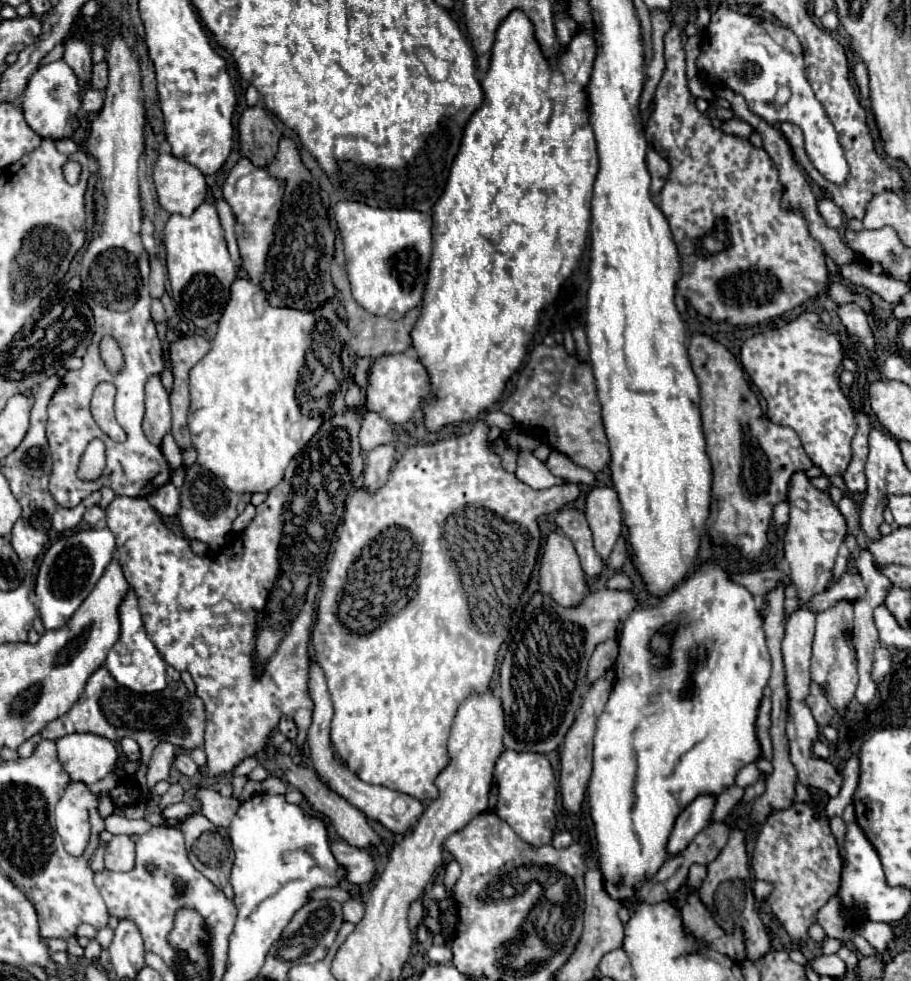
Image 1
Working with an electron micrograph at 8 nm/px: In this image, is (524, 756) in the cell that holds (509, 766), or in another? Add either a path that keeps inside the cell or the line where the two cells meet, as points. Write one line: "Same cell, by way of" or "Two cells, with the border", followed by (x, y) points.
Same cell, by way of (518, 767)

